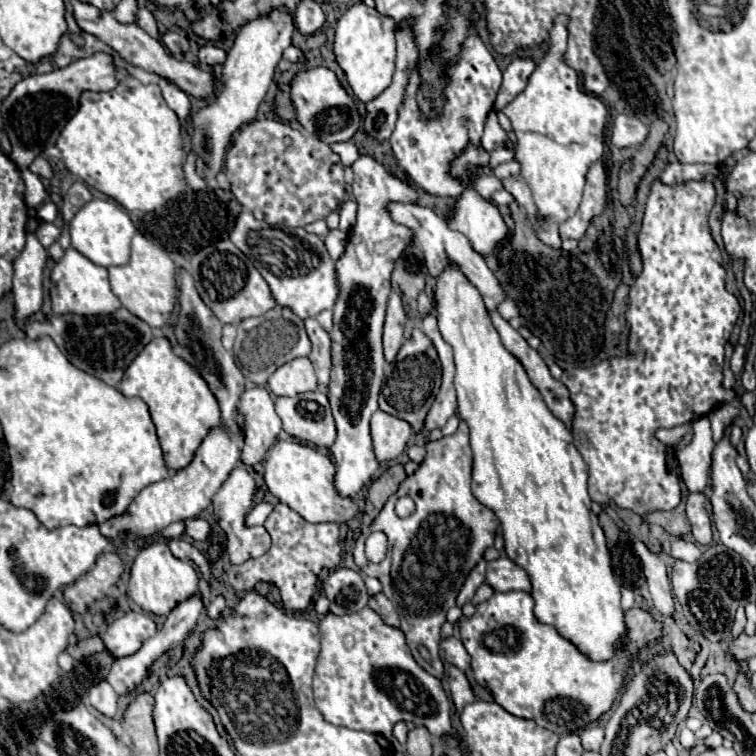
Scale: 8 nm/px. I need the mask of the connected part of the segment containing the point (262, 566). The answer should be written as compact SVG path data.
M277 504L265 520L265 528L273 540L271 548L259 558L251 558L239 566L231 566L231 586L235 588L235 592L249 592L259 580L271 582L281 590L285 610L303 612L313 600L317 574L323 568L333 570L341 564L339 524L311 524L303 520L297 512L293 512L287 504Z

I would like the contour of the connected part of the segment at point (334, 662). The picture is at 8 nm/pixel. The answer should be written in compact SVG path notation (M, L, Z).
M365 606L355 614L323 616L323 620L319 622L319 630L321 654L315 668L313 694L315 704L327 722L353 730L363 730L369 734L383 734L385 738L391 736L395 722L411 722L415 726L425 726L437 738L451 732L451 706L443 684L415 662L401 628L387 626L375 610Z

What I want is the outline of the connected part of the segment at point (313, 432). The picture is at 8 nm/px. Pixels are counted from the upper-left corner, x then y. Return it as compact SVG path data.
M311 392L293 398L277 398L275 410L283 422L283 430L319 448L331 448L335 442L335 420L331 416L325 392Z

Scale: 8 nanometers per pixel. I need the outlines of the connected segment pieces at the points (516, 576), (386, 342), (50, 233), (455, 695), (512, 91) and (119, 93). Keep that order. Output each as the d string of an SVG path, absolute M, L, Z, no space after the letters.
M497 558L487 564L487 574L485 582L495 590L495 592L509 592L509 590L531 590L531 582L527 574L513 564L509 558Z
M391 292L389 304L387 304L387 316L385 316L385 328L383 328L383 348L385 348L385 360L393 362L397 356L401 344L403 344L403 324L405 324L405 310L401 304L401 296L397 292Z
M41 222L39 228L35 230L35 236L39 238L39 242L49 248L57 238L59 238L59 228L55 224L47 224L47 222Z
M449 666L447 674L449 674L449 690L451 690L451 698L453 698L453 702L455 702L457 712L461 712L465 704L469 704L469 702L475 700L475 696L473 696L473 692L471 692L469 680L465 678L465 674L463 674L459 668Z
M517 58L507 66L507 70L503 72L501 90L495 100L495 110L501 110L503 106L507 106L515 96L519 96L525 90L527 78L533 74L533 70L535 70L535 64L531 58Z
M127 78L121 80L119 86L111 92L99 92L99 94L85 92L79 102L81 106L77 114L65 124L57 140L57 146L61 150L61 160L71 174L81 178L87 186L117 200L129 212L133 210L155 212L163 208L169 200L185 192L185 184L181 180L183 176L181 126L177 114L163 100L159 86L155 84L143 86L135 78Z

